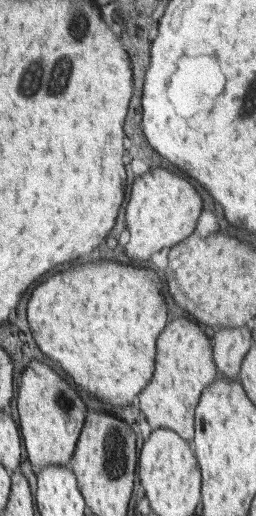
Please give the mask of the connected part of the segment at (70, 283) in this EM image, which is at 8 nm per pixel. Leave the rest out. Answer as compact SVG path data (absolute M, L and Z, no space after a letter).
M86 262L58 272L34 288L28 300L28 324L36 344L85 390L90 398L111 404L114 410L132 404L155 376L156 341L166 327L164 284L150 268L138 268L121 262Z

